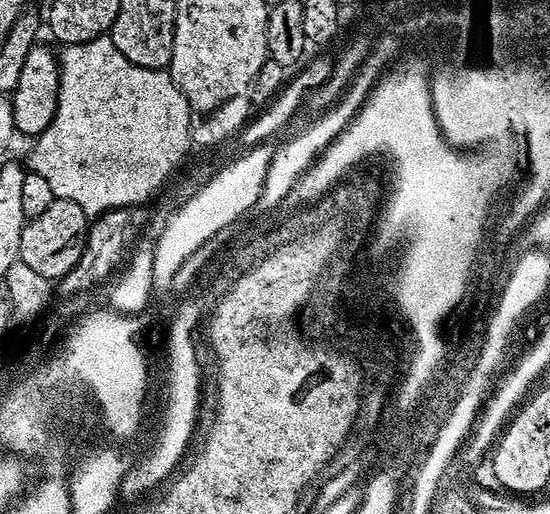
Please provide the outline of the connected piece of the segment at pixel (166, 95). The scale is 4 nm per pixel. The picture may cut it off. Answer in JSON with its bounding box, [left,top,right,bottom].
[28,34,191,217]

